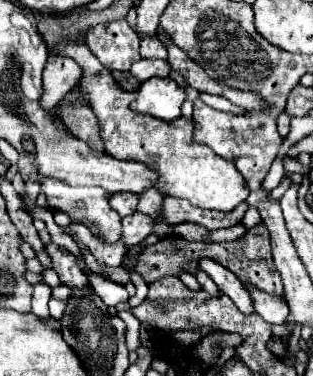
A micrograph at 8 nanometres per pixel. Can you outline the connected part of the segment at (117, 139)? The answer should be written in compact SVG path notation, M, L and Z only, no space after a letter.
M60 44L58 46L62 56L74 58L82 70L84 78L78 84L78 90L88 96L94 114L100 120L100 130L104 138L104 148L112 158L118 160L134 160L148 166L154 166L160 174L158 186L166 190L170 196L186 198L192 206L208 208L208 210L222 210L230 212L240 202L248 198L246 182L242 174L236 170L234 162L220 158L204 144L194 144L194 120L180 116L178 122L162 122L150 118L146 114L138 114L130 110L132 92L124 92L114 82L110 70L106 70L98 58L88 50L84 44Z

